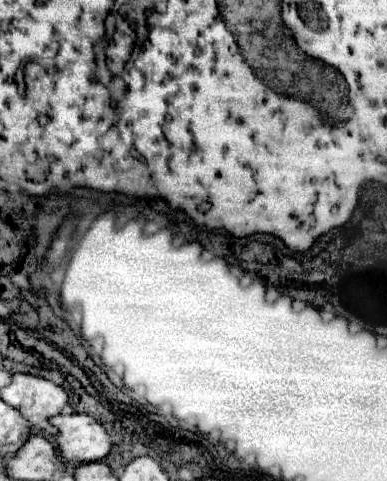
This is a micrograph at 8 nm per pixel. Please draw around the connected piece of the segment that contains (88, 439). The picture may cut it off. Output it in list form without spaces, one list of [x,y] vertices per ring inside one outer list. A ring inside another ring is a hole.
[[[59,414],[51,424],[59,430],[55,442],[63,462],[95,462],[111,450],[105,428],[87,414]]]

